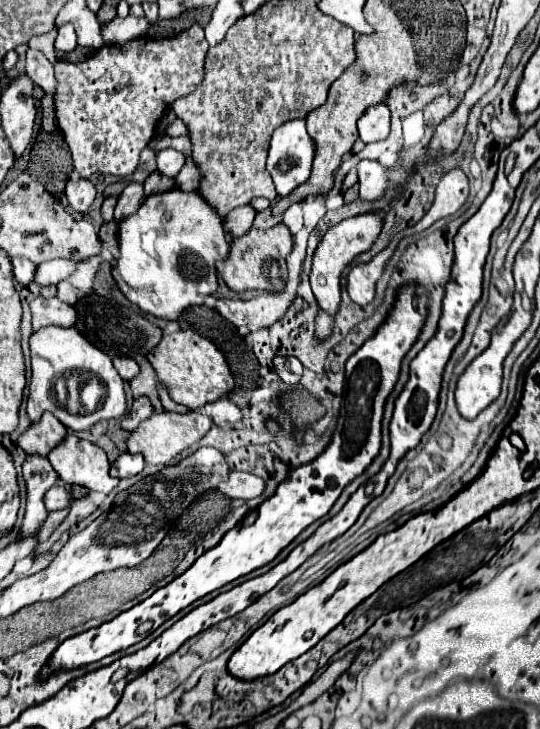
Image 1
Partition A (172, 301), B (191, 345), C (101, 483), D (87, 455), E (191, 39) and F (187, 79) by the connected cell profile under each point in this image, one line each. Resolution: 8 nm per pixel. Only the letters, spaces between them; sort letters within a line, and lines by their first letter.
A
B
C D
E F

